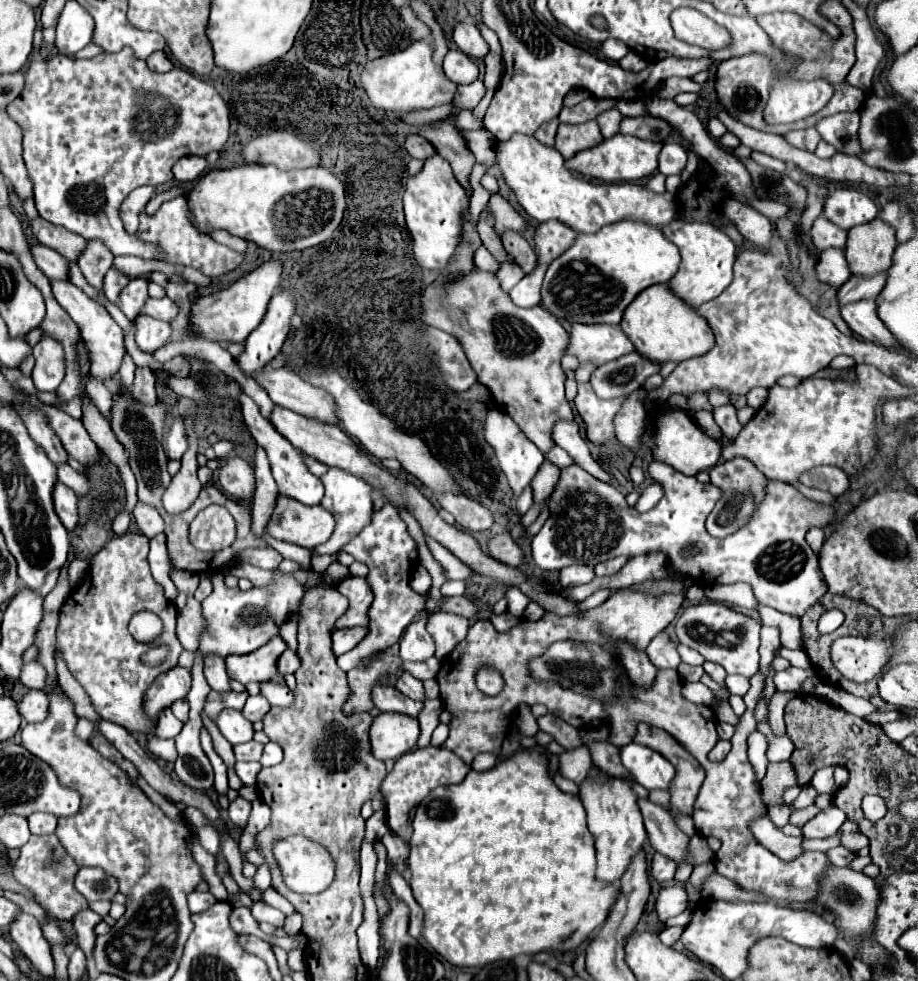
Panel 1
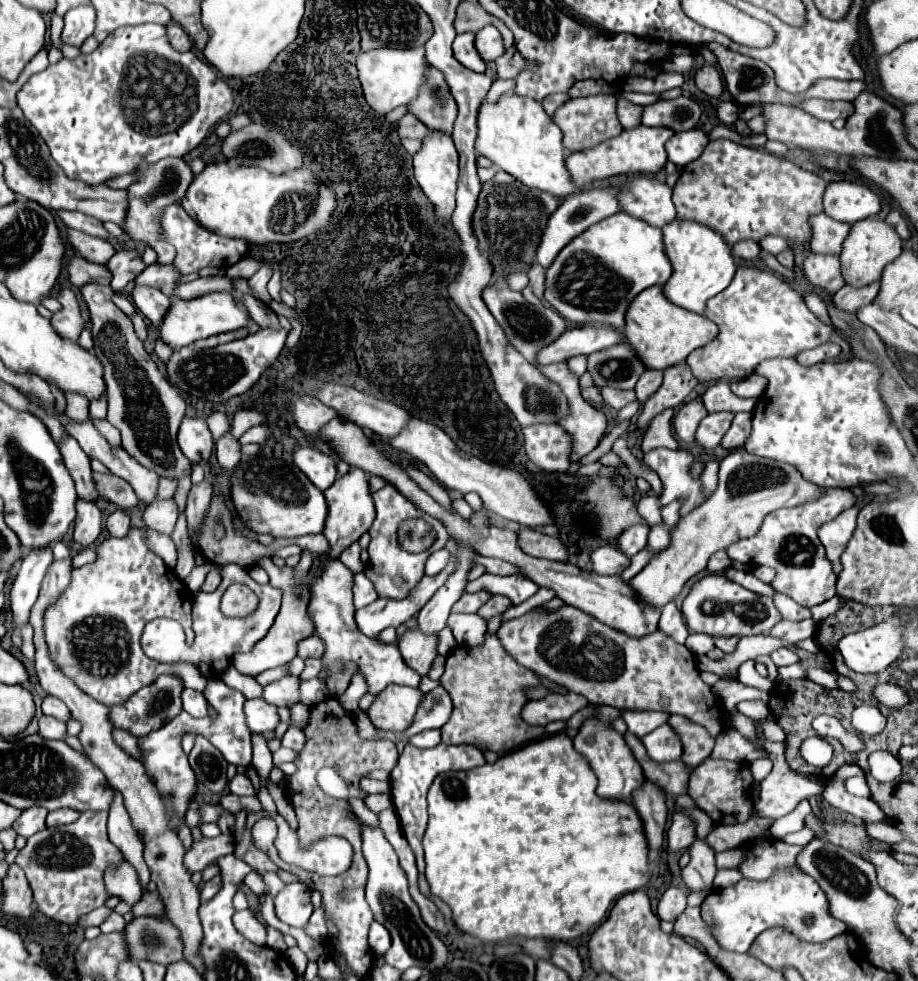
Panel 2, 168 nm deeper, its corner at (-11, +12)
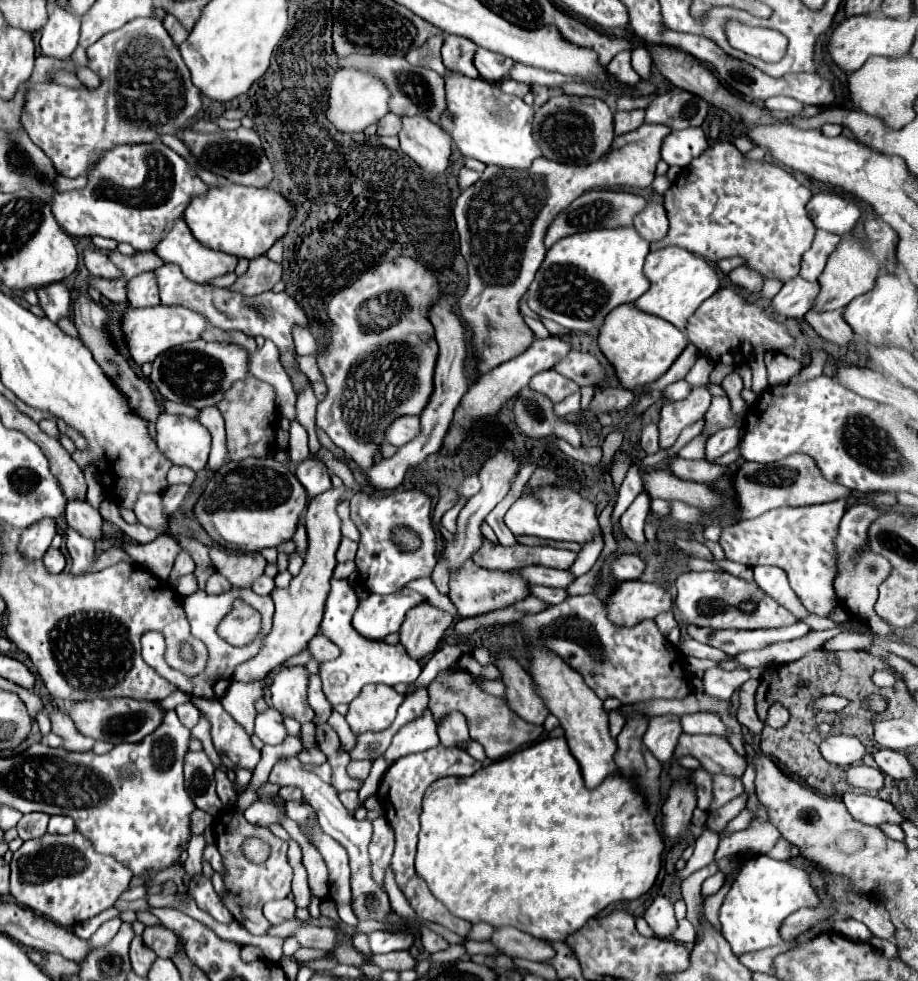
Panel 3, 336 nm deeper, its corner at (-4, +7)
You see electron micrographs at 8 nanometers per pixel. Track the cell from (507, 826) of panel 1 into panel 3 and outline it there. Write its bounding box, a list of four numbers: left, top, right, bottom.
[415,737,663,941]

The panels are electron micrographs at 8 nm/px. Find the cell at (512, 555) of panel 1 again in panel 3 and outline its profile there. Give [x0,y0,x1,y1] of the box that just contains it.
[473,537,577,569]

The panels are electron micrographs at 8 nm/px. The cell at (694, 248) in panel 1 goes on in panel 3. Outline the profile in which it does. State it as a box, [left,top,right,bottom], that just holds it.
[633,247,719,331]

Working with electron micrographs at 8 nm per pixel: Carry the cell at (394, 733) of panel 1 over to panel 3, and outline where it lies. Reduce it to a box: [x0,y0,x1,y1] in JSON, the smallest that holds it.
[345,685,403,733]

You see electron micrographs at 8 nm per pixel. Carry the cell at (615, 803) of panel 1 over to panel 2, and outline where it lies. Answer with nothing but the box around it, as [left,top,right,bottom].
[574,718,644,804]

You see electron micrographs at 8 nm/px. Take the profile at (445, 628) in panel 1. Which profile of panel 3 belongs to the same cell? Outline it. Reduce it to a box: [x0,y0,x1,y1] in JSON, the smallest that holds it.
[449,559,529,617]

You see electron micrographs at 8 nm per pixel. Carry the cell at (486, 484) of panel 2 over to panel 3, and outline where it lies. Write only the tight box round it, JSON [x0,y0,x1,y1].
[503,487,601,543]

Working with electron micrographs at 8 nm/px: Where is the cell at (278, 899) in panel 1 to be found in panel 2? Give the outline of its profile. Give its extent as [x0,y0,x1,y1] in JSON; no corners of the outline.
[244,872,270,896]

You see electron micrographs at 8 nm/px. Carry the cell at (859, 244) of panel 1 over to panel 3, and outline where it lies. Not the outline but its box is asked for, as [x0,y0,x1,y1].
[813,237,879,311]

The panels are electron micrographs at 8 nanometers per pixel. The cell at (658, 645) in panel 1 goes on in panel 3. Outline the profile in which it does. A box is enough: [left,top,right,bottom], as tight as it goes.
[655,613,679,643]

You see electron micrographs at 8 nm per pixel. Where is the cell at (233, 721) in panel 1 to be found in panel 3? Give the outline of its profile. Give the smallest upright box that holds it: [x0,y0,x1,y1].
[255,707,287,745]

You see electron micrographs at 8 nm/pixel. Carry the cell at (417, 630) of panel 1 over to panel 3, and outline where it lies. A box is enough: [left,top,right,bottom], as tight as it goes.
[445,449,519,571]

